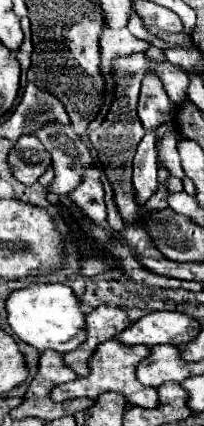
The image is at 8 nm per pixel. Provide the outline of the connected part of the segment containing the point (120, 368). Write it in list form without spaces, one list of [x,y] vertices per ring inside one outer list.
[[[110,340],[98,346],[98,350],[94,352],[94,356],[90,358],[90,374],[86,378],[78,378],[70,384],[60,384],[52,390],[50,398],[56,402],[64,402],[64,400],[74,400],[74,398],[92,398],[96,400],[100,394],[104,392],[120,392],[128,398],[130,404],[134,406],[142,406],[142,408],[156,408],[160,398],[156,388],[148,388],[142,386],[136,378],[136,368],[138,364],[150,356],[150,348],[148,346],[128,346],[128,344],[120,344],[118,340]]]

